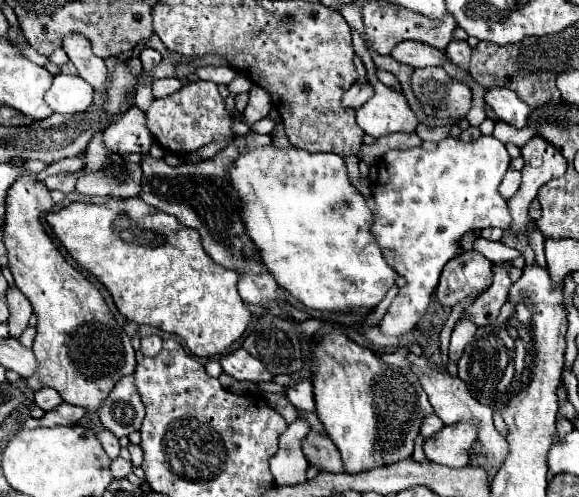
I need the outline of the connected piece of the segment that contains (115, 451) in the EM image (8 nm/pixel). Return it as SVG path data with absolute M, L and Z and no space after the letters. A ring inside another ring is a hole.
M102 430L96 434L96 438L100 440L104 452L114 460L118 454L120 454L120 444L118 444L118 438L110 432L110 430Z

